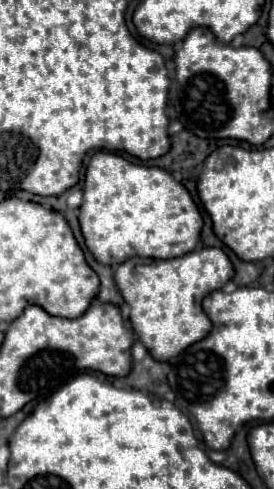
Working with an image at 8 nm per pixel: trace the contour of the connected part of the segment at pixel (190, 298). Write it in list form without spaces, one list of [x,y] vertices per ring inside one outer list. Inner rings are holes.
[[[199,248],[171,260],[129,258],[115,270],[115,282],[131,306],[131,324],[137,338],[155,360],[169,360],[211,332],[213,324],[203,314],[201,302],[209,292],[221,290],[233,274],[233,264],[221,248]],[[165,306],[171,318],[165,318]]]

